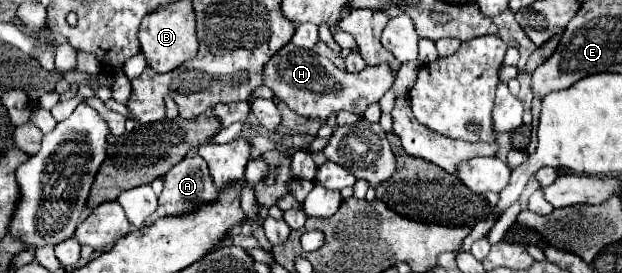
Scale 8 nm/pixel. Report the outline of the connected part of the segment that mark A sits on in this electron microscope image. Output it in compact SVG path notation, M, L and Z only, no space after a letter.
M188 155L166 173L164 191L158 197L158 209L150 215L146 225L160 217L192 211L202 203L214 201L216 193L218 189L208 173L206 161L200 155Z

